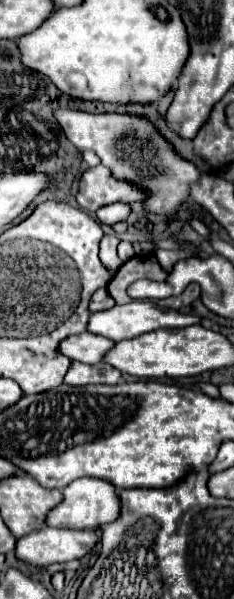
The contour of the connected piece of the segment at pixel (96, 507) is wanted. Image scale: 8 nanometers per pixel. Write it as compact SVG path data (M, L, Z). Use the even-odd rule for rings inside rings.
M78 478L72 484L68 484L62 492L62 502L56 504L46 514L46 524L52 528L70 528L70 530L92 530L96 526L104 526L106 522L112 522L118 518L118 492L114 486L110 486L106 480L98 478Z

